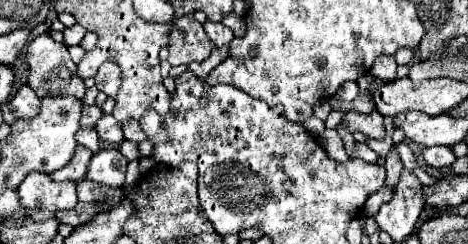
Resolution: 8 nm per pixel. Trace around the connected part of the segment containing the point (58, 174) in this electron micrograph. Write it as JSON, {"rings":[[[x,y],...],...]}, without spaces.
{"rings":[[[78,145],[78,151],[76,151],[76,159],[72,159],[66,167],[62,167],[60,171],[54,171],[54,173],[48,173],[50,179],[54,181],[80,181],[86,177],[86,167],[88,167],[88,161],[90,161],[92,153],[84,147],[84,145]]]}

